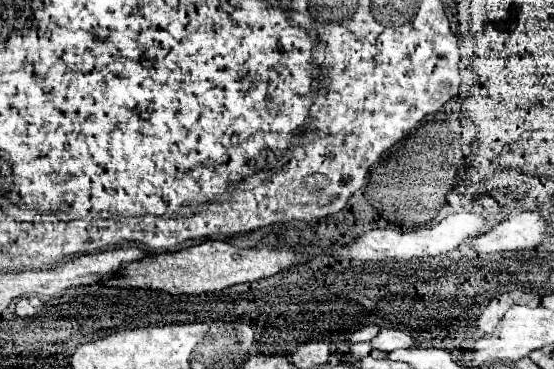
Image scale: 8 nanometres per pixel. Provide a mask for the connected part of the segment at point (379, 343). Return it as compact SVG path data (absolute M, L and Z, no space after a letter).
M379 328L379 334L369 344L371 344L371 348L385 350L385 352L391 352L391 350L397 350L397 348L413 348L415 346L411 336L407 336L401 330L395 330L395 328Z

